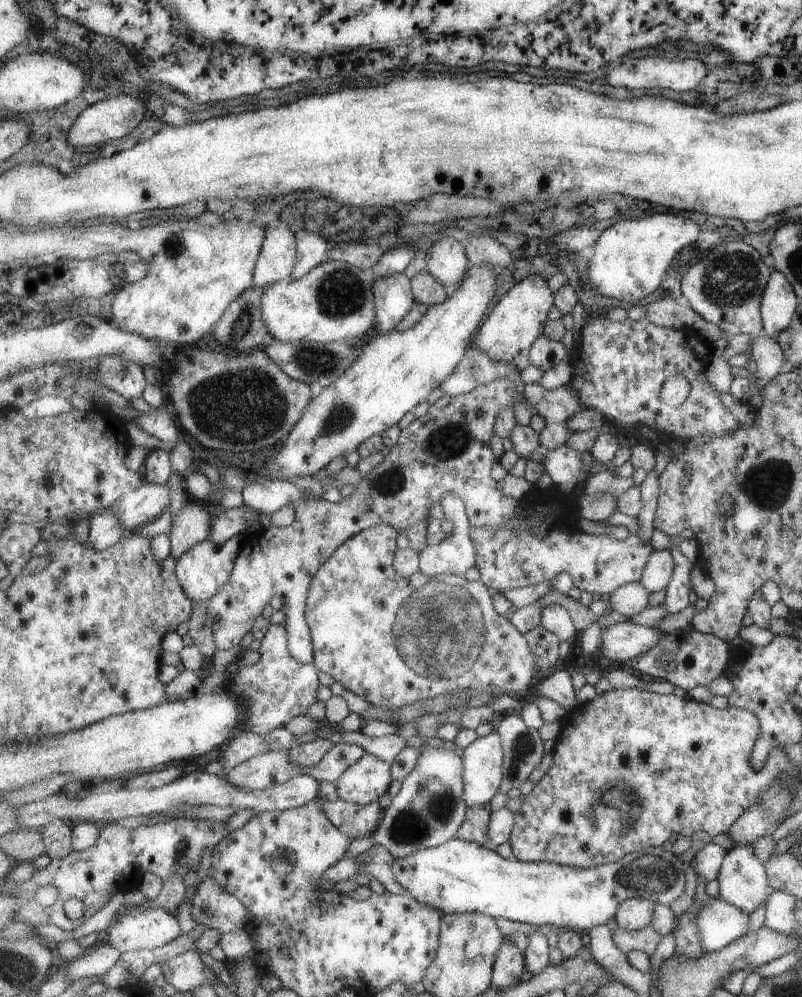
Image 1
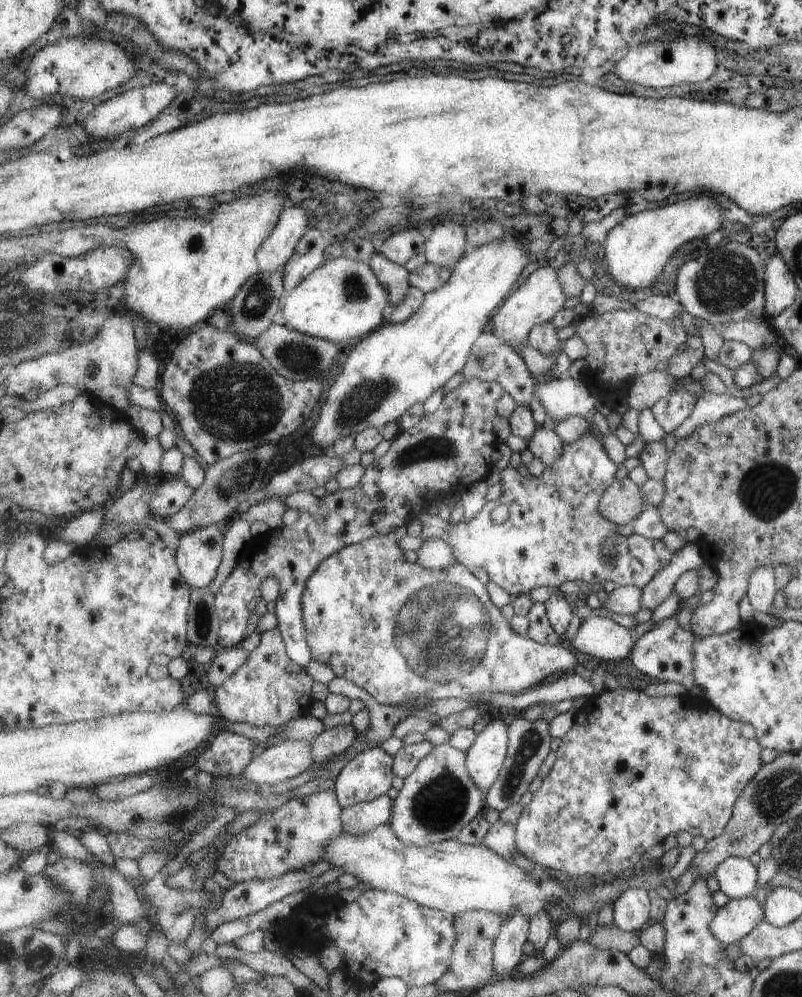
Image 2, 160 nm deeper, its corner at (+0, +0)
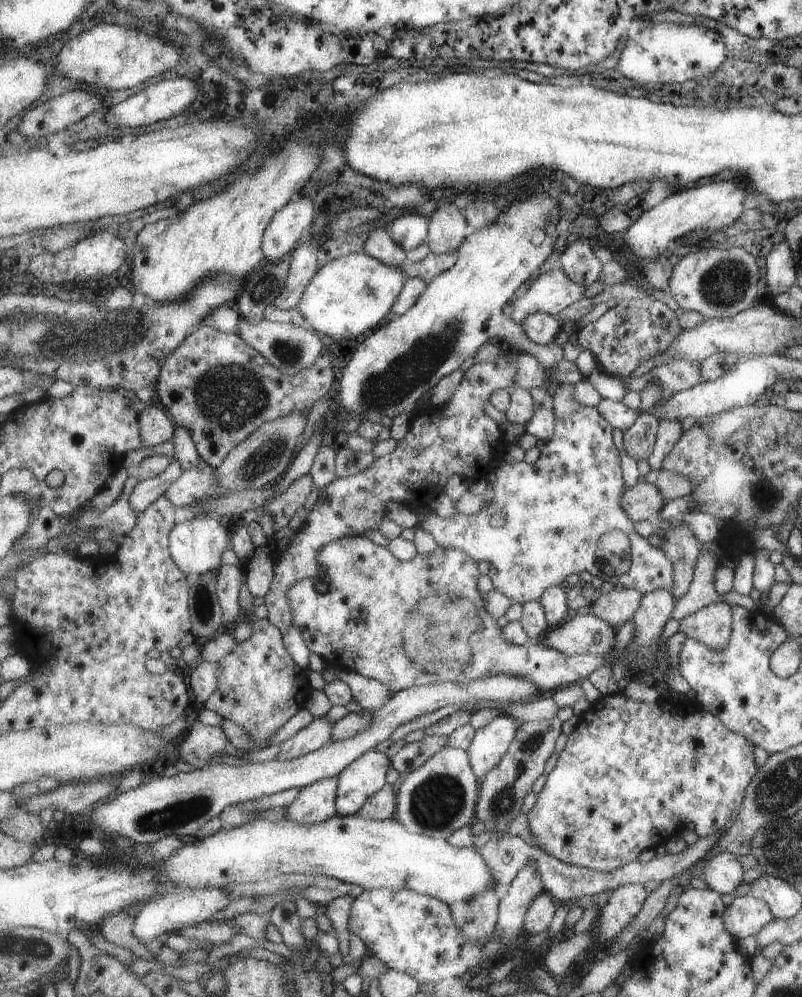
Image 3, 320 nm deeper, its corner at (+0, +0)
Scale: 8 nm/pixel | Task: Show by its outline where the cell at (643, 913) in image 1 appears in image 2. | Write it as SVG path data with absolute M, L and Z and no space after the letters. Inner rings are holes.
M643 887L628 888L614 902L613 924L624 931L642 931L651 918L651 898Z

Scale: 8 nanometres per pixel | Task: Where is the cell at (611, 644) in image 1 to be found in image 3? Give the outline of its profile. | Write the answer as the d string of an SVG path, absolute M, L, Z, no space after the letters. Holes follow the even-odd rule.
M590 612L585 616L575 615L551 628L539 644L569 656L583 653L602 655L613 650L618 631L610 622Z

